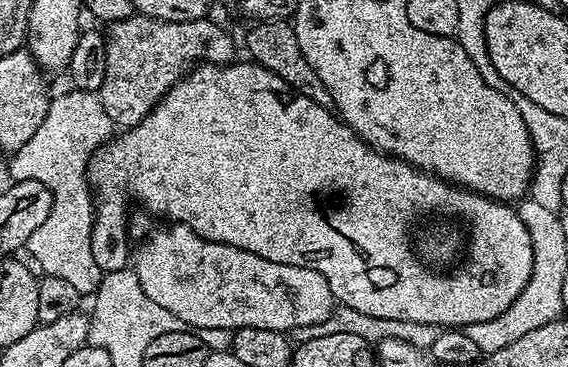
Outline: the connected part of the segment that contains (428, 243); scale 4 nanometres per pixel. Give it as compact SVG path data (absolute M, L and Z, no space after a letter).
M233 60L226 65L201 63L189 68L176 86L149 111L146 119L125 128L121 137L113 136L93 153L88 161L87 176L89 186L94 190L90 247L101 274L112 273L129 264L128 197L137 197L150 212L157 213L160 217L169 217L169 222L190 227L202 239L262 255L262 259L270 259L270 263L286 263L318 271L318 275L330 283L332 296L339 304L362 311L363 314L383 319L412 320L414 323L437 327L465 327L492 320L511 307L526 287L534 263L528 229L511 204L481 197L470 189L442 181L413 165L371 149L333 110L318 107L314 99L306 99L306 95L295 93L287 83L278 79L278 75L266 71L266 67L257 65L255 61L240 60Z

